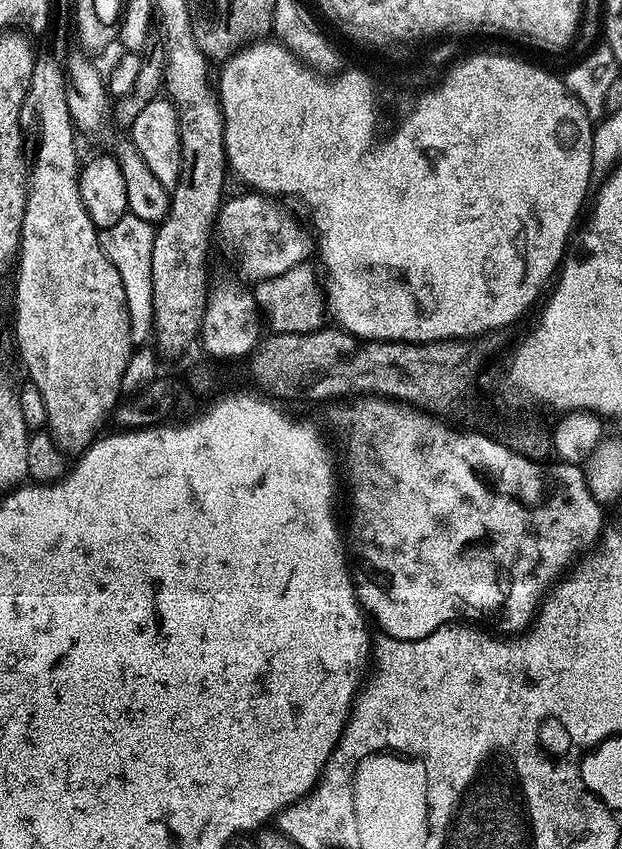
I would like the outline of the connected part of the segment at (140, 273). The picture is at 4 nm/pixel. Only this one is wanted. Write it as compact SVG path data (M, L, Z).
M125 214L114 222L114 226L100 232L100 244L104 248L106 258L118 270L118 278L122 278L122 290L126 290L126 310L130 314L130 338L133 345L140 346L154 332L154 282L150 274L150 254L154 254L154 238L156 228L153 221L143 220L131 214Z

